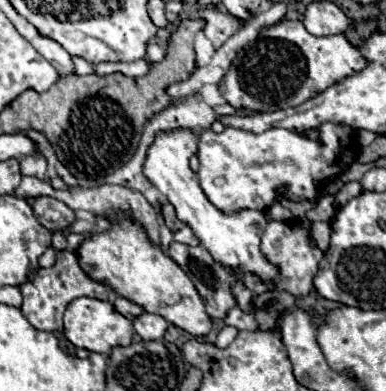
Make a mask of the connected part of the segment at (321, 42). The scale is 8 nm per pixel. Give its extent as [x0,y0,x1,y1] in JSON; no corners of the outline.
[219,20,365,112]

